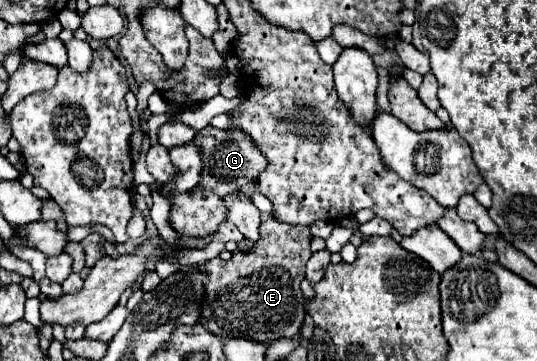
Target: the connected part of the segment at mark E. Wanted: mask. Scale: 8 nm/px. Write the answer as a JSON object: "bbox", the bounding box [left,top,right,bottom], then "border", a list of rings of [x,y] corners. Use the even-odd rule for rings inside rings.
{"bbox":[199,218,313,344],"border":[[[269,218],[261,222],[259,234],[261,238],[249,252],[235,250],[227,262],[211,258],[205,264],[199,264],[199,270],[209,276],[203,284],[205,296],[201,302],[199,322],[211,334],[221,338],[247,338],[261,344],[273,344],[281,338],[295,338],[301,334],[305,300],[299,284],[305,278],[305,264],[311,258],[309,242],[313,236],[309,226],[291,226]]]}

